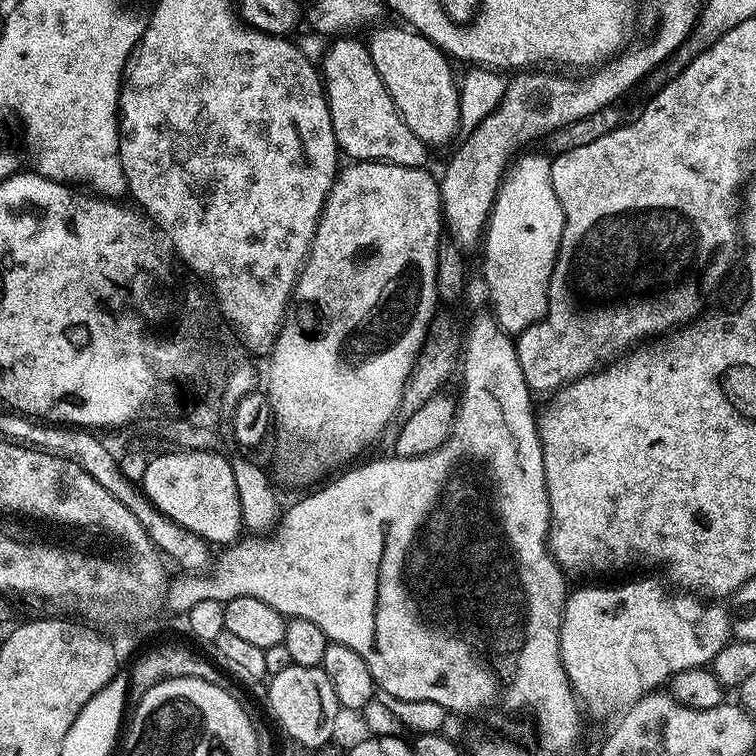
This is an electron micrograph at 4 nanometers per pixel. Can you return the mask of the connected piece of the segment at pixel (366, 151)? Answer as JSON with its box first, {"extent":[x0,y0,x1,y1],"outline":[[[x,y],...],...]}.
{"extent":[322,34,429,167],"outline":[[[344,34],[329,44],[332,45],[324,56],[322,79],[330,118],[334,122],[336,147],[352,162],[380,160],[384,164],[425,167],[429,163],[429,145],[424,144],[410,126],[406,126],[382,78],[378,78],[378,70],[374,70],[367,43],[363,39],[355,40],[352,34]]]}

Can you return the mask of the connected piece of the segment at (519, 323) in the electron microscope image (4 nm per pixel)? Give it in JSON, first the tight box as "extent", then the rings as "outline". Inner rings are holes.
{"extent":[482,160,564,334],"outline":[[[536,160],[521,168],[509,167],[500,177],[500,188],[496,201],[492,203],[492,215],[488,217],[486,235],[482,240],[484,248],[484,284],[492,299],[490,311],[503,332],[519,334],[548,314],[548,283],[554,270],[556,255],[562,242],[564,215],[562,202],[554,194],[552,185],[552,160]]]}

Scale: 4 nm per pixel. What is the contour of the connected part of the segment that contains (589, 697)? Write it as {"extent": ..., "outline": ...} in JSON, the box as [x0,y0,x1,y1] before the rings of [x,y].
{"extent":[560,576,734,716],"outline":[[[652,576],[645,580],[628,580],[613,588],[607,588],[604,584],[592,584],[589,588],[573,587],[564,601],[564,617],[560,623],[560,657],[572,683],[572,691],[581,705],[596,716],[608,716],[611,712],[620,714],[644,696],[667,685],[674,674],[711,665],[718,650],[728,644],[734,632],[729,609],[727,612],[720,605],[723,603],[712,603],[716,604],[703,604],[696,596],[671,592],[662,581]]]}

